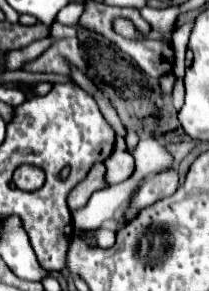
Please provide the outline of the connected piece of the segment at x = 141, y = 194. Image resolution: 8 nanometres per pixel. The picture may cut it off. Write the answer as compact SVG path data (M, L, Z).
M175 169L169 171L161 171L155 175L145 177L137 189L131 191L131 199L129 205L125 209L125 213L121 215L123 221L133 221L145 207L173 195L179 187L179 173Z

